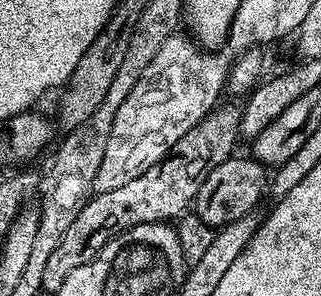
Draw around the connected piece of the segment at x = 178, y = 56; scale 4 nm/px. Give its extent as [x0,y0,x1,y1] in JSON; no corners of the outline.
[95,35,229,193]

